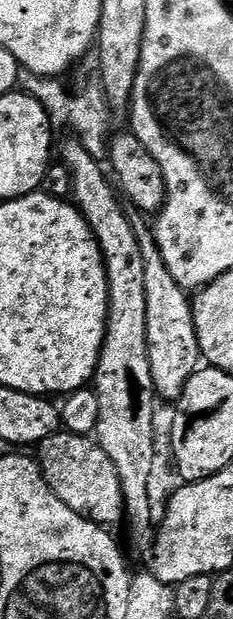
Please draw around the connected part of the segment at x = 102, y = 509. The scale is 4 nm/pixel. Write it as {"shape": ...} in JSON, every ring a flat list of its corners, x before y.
{"shape":[[60,429,38,444,37,462,39,472,45,477,49,489,81,517,100,525,112,525,124,518,121,477,117,477,117,465,109,461,109,453,101,449,94,438,74,435]]}

